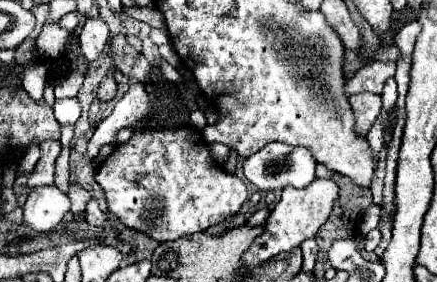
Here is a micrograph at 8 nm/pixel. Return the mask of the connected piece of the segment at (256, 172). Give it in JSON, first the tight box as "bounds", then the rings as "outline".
{"bounds":[244,143,316,191],"outline":[[[268,143],[264,149],[260,149],[258,153],[254,153],[244,161],[244,177],[264,191],[284,189],[286,185],[302,189],[310,181],[314,181],[316,177],[314,171],[316,171],[316,161],[310,155],[310,151],[306,147],[290,147],[286,143]]]}

